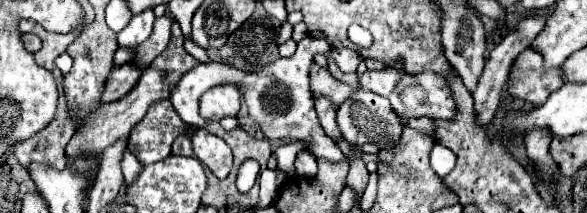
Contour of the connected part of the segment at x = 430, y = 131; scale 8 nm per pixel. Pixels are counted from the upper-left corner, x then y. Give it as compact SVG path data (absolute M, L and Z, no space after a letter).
M420 117L420 119L410 119L408 123L416 123L418 127L418 131L422 131L422 133L426 133L426 135L430 135L430 137L434 137L434 133L436 133L436 125L434 125L434 121L430 121L428 117Z

